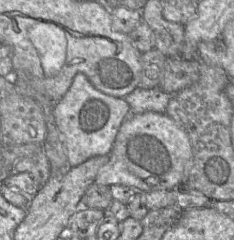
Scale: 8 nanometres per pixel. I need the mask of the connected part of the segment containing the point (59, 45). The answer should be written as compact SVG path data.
M38 21L28 30L27 38L42 69L40 76L45 80L56 75L66 58L64 31L53 23Z

